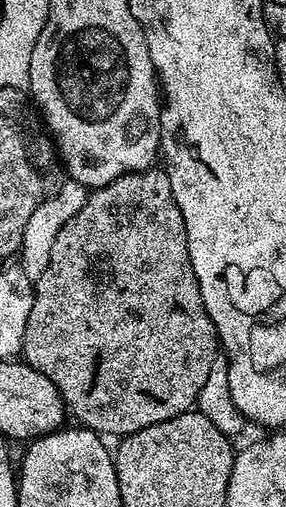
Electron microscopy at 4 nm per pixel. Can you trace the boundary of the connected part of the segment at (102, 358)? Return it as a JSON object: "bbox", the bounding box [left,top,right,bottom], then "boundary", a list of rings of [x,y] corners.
{"bbox":[22,166,218,438],"boundary":[[[153,166],[145,168],[143,172],[128,172],[127,175],[118,177],[112,184],[99,189],[98,196],[100,200],[90,198],[86,206],[78,214],[74,214],[74,218],[70,218],[66,226],[62,226],[54,250],[50,250],[50,262],[40,279],[35,281],[32,309],[26,322],[22,360],[34,370],[46,374],[50,382],[54,382],[67,411],[71,415],[73,412],[83,427],[91,428],[104,438],[109,438],[108,436],[123,438],[133,436],[146,426],[166,422],[178,414],[189,411],[197,403],[199,392],[202,391],[206,378],[210,375],[210,368],[218,356],[218,337],[214,322],[208,317],[208,311],[202,302],[196,275],[190,266],[186,222],[182,218],[182,210],[178,210],[178,202],[174,202],[167,171],[163,167]]]}

